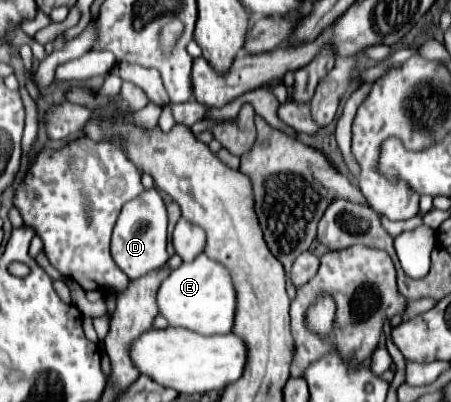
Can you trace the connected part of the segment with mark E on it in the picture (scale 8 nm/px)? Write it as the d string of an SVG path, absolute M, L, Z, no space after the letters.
M200 253L194 261L182 263L178 269L174 269L160 285L158 307L172 327L186 327L200 335L230 333L236 315L234 283L222 263L210 259L206 253Z

